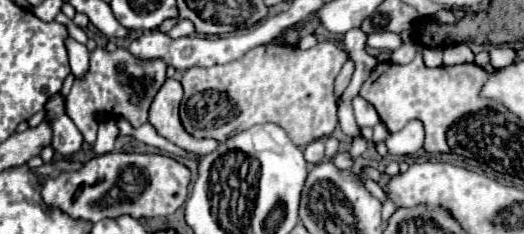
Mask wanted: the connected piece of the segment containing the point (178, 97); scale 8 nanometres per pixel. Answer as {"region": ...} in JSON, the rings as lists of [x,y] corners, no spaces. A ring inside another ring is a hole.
{"region":[[[166,79],[166,83],[160,87],[156,93],[152,105],[150,105],[150,115],[148,121],[154,125],[156,133],[168,139],[170,143],[182,147],[184,151],[196,153],[196,155],[206,155],[212,153],[218,145],[216,139],[194,139],[180,121],[180,101],[182,101],[182,85],[176,79]]]}

